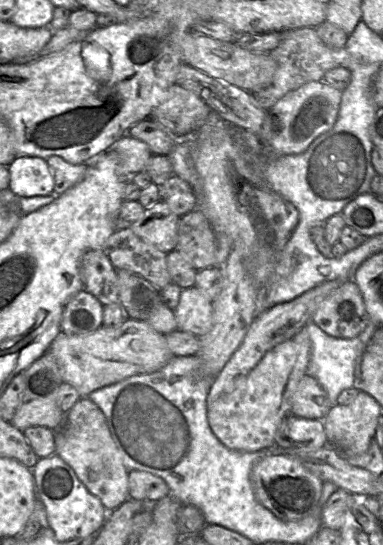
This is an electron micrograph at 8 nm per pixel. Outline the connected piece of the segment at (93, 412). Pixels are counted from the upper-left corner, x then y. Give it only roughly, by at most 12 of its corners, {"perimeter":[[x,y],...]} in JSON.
{"perimeter":[[81,397],[54,433],[55,453],[113,511],[128,470],[105,416]]}

